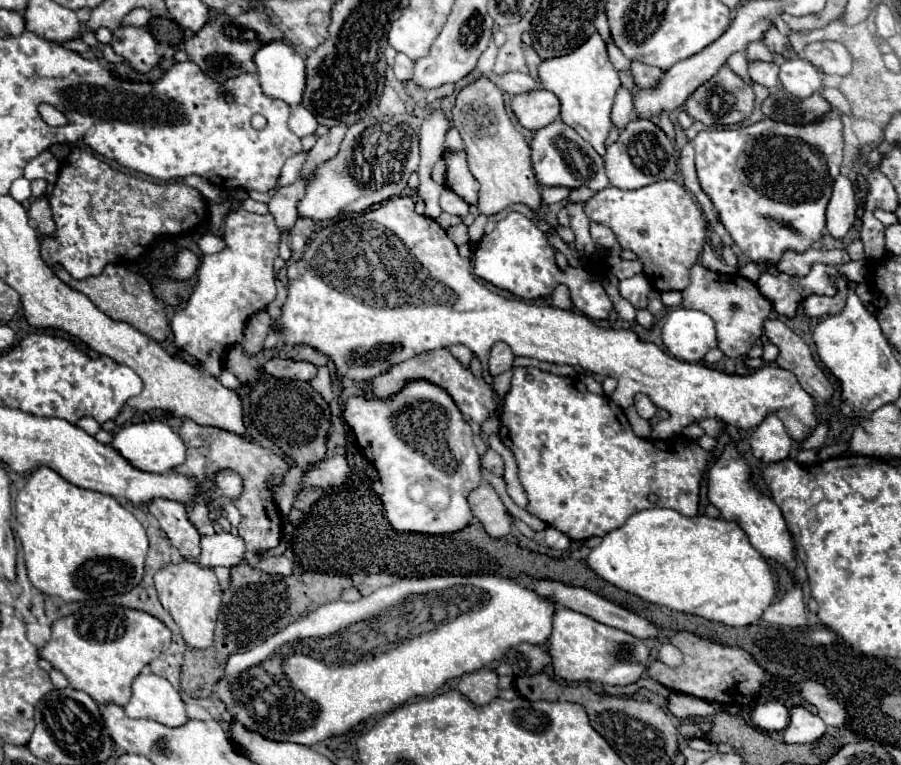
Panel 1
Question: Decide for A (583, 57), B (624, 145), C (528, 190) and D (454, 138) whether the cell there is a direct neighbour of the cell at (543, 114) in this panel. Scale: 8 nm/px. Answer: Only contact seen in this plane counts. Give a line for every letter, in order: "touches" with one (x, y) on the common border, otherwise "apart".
A: touches (555, 97)
B: apart
C: touches (507, 107)
D: apart

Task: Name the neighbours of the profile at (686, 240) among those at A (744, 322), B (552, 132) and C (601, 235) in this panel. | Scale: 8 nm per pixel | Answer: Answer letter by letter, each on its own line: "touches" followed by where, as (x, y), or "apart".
A: touches (689, 276)
B: touches (603, 188)
C: touches (608, 226)

